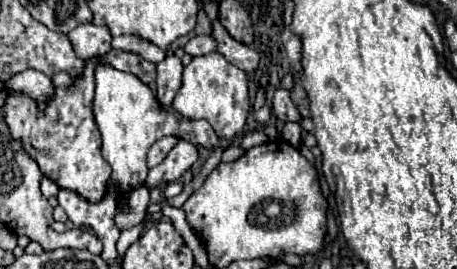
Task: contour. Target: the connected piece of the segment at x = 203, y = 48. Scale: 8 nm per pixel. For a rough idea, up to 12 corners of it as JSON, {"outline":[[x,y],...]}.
{"outline":[[196,35],[184,51],[192,57],[216,51],[210,35]]}

